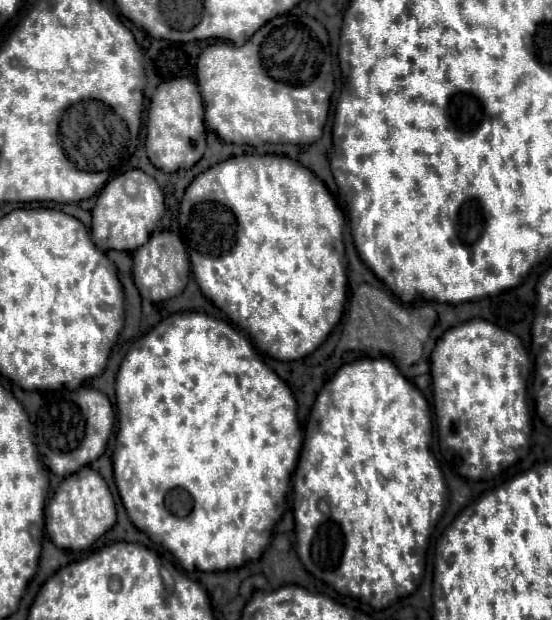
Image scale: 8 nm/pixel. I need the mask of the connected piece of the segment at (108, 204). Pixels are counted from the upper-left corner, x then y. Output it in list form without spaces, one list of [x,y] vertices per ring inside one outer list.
[[[129,170],[103,186],[103,190],[95,202],[95,208],[91,212],[93,242],[101,250],[133,252],[149,240],[149,236],[159,224],[163,212],[165,212],[163,192],[157,186],[157,182],[141,170]]]

